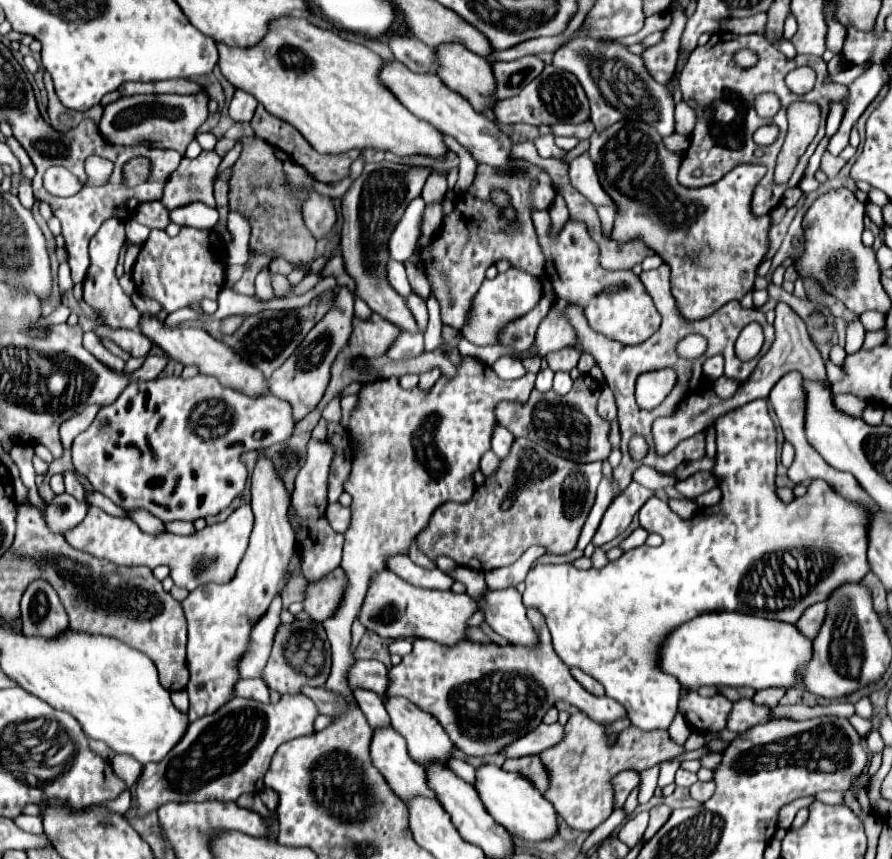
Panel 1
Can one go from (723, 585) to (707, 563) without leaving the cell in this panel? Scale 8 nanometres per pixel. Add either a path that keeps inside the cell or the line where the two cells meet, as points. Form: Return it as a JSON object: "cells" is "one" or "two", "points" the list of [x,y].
{"cells":"one","points":[[719,585]]}

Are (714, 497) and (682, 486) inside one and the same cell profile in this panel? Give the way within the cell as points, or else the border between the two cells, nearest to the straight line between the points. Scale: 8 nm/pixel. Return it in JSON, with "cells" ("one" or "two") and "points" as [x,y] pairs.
{"cells":"two","points":[[695,500],[697,497],[703,495],[703,493],[711,491],[711,489],[714,489],[718,486]]}

